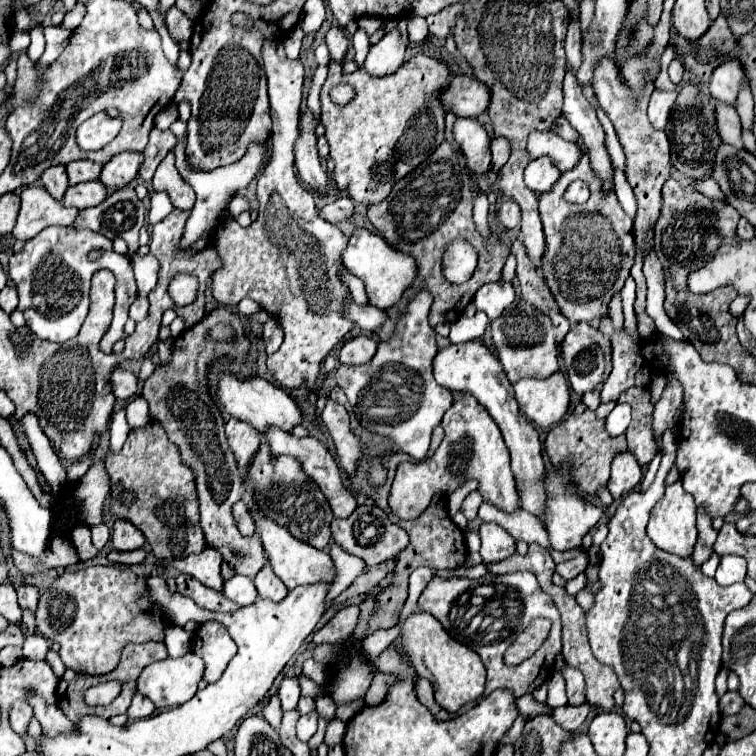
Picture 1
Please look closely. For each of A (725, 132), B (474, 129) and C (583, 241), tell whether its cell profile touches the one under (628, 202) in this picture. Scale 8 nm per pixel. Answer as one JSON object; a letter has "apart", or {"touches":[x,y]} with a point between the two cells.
{"A":"apart","B":"apart","C":{"touches":[622,206]}}

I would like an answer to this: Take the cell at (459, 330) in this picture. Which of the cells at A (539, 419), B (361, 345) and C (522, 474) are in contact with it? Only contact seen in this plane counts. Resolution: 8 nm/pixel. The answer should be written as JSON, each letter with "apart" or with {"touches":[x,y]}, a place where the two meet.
{"A":"apart","B":"apart","C":{"touches":[465,341]}}

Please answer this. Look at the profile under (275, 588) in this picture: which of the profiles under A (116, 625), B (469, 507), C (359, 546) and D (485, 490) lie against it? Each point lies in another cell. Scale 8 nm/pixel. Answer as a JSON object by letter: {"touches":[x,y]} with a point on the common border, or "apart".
{"A":"apart","B":"apart","C":"apart","D":"apart"}

